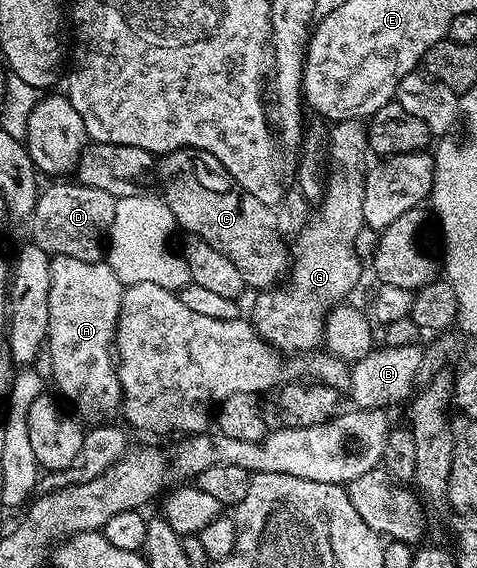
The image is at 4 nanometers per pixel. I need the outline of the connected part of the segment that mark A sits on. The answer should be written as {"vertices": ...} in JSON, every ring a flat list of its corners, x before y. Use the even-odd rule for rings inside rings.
{"vertices":[[60,254,49,261,45,354,51,357,51,378,56,388,75,405,74,413,87,424,110,423,123,405,114,349,124,289,106,261,86,262]]}

